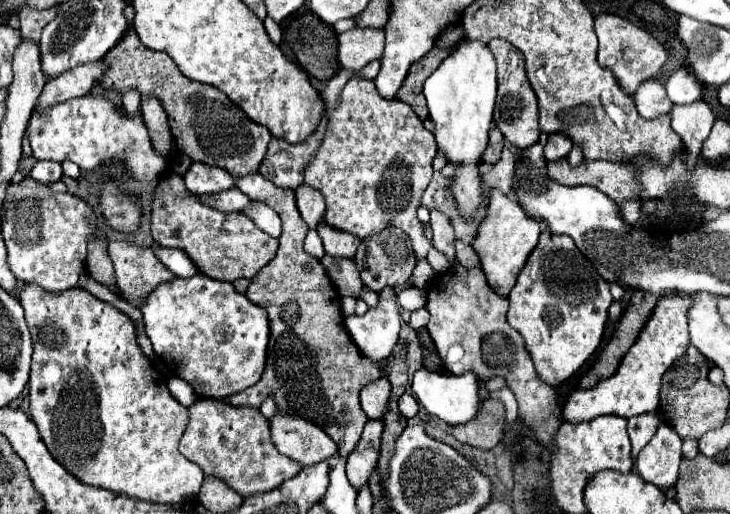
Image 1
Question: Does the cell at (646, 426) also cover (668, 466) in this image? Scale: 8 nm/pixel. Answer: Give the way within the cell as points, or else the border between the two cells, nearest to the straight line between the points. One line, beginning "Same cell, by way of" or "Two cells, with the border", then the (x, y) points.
Two cells, with the border (634, 461), (638, 454), (646, 447), (646, 444), (652, 440), (658, 428), (663, 425)

